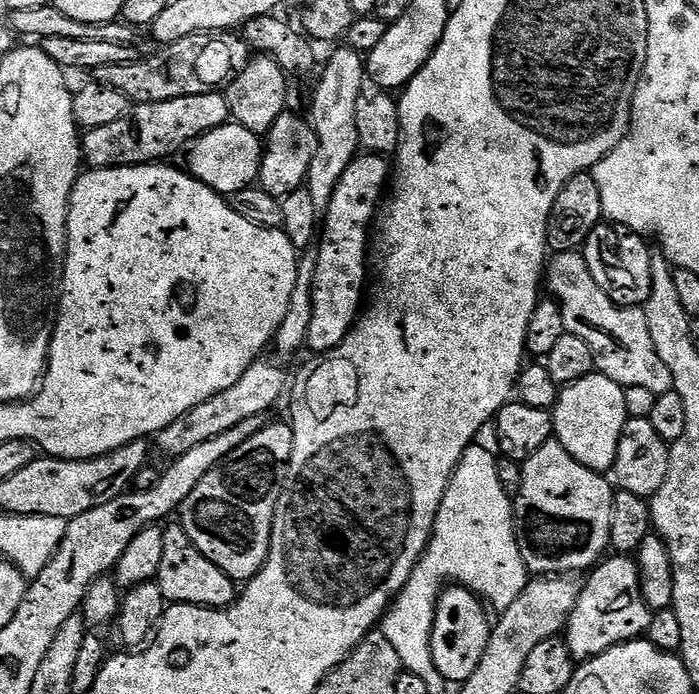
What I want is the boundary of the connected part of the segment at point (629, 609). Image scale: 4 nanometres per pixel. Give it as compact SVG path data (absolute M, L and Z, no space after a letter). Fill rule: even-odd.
M612 554L601 559L587 573L586 579L588 581L583 581L580 596L576 599L574 610L568 616L568 623L562 633L572 659L577 662L593 660L615 644L641 639L648 631L653 614L640 593L640 572L631 555Z

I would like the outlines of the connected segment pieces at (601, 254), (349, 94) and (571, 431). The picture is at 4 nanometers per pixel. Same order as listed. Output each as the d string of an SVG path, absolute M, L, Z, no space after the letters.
M601 222L597 228L590 230L590 238L586 238L582 249L586 266L590 266L590 274L594 274L594 282L598 282L598 286L602 286L606 295L624 308L639 308L650 298L654 252L653 249L648 249L648 244L644 240L647 239L641 233L631 230L621 231L619 227L611 223Z
M340 47L329 58L324 74L320 78L320 85L312 96L310 123L316 129L318 150L314 154L314 162L310 162L306 187L308 193L314 197L314 206L318 206L321 210L328 207L328 203L334 198L334 190L342 174L346 174L346 166L350 166L352 159L361 151L356 111L360 93L366 88L366 60L361 53L352 48Z
M593 374L567 385L559 393L554 409L554 436L574 459L590 470L611 473L618 454L618 438L630 417L624 389L610 378Z

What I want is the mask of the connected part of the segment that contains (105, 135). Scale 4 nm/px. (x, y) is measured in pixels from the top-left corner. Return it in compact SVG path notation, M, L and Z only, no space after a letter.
M223 91L194 94L190 98L170 98L170 102L138 104L133 107L126 118L122 118L122 122L114 122L114 126L87 129L82 136L82 156L87 163L89 160L92 168L129 168L135 164L164 162L169 159L167 156L172 156L175 152L180 151L183 153L205 132L221 128L222 125L229 123L229 120L228 97Z

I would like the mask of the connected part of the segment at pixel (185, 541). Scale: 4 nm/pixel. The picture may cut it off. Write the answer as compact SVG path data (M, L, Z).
M172 522L164 528L164 545L162 546L162 566L154 581L164 595L165 601L173 604L197 604L200 608L228 608L238 595L237 581L231 580L202 550L190 542L179 522Z

